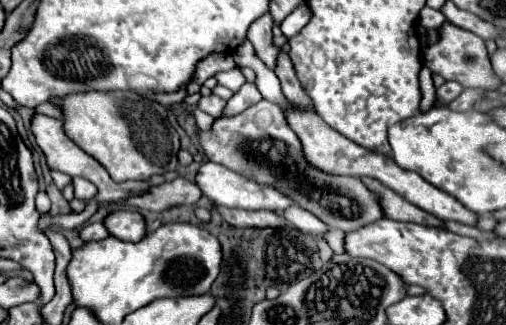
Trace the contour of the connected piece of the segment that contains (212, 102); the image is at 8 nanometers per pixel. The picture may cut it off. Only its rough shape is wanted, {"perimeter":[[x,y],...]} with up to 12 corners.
{"perimeter":[[217,95],[201,97],[199,105],[211,117],[221,117],[225,101]]}

